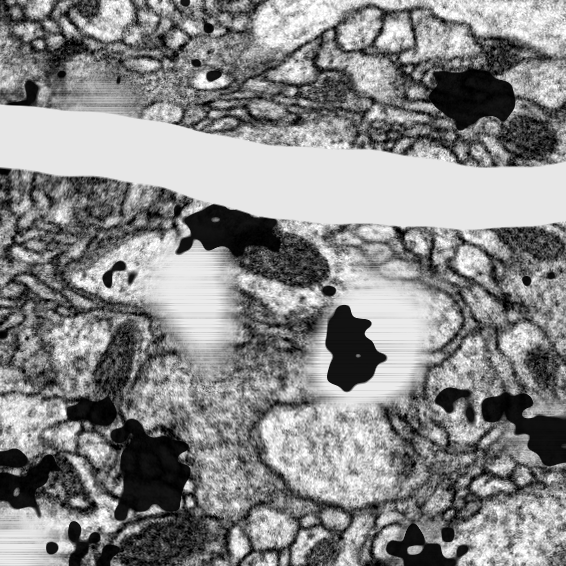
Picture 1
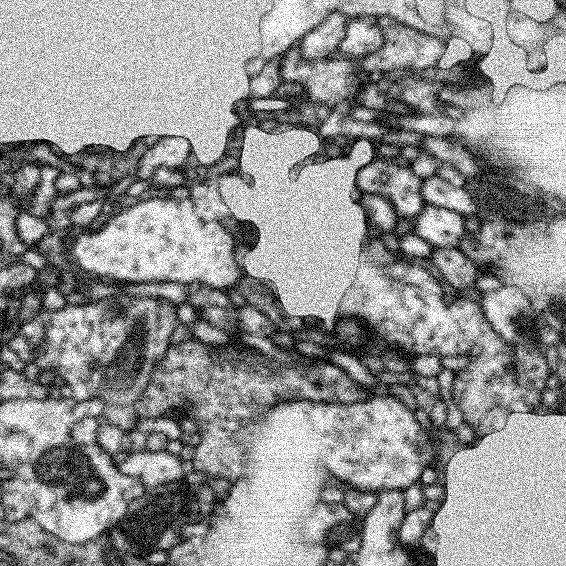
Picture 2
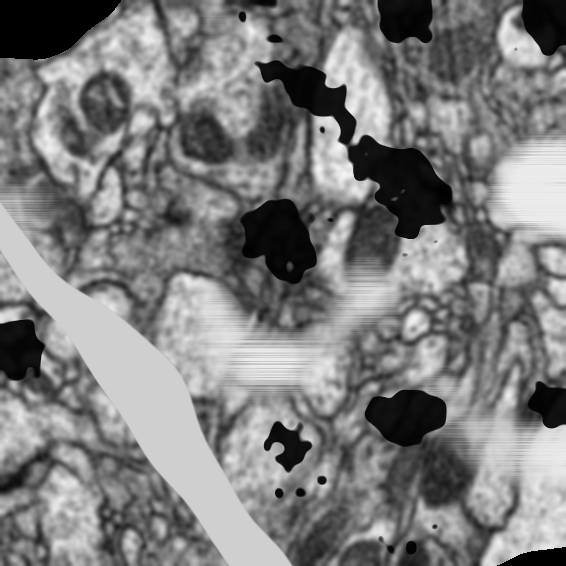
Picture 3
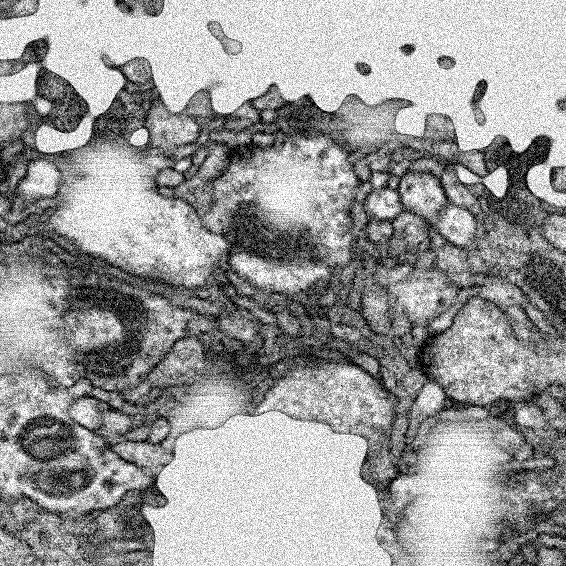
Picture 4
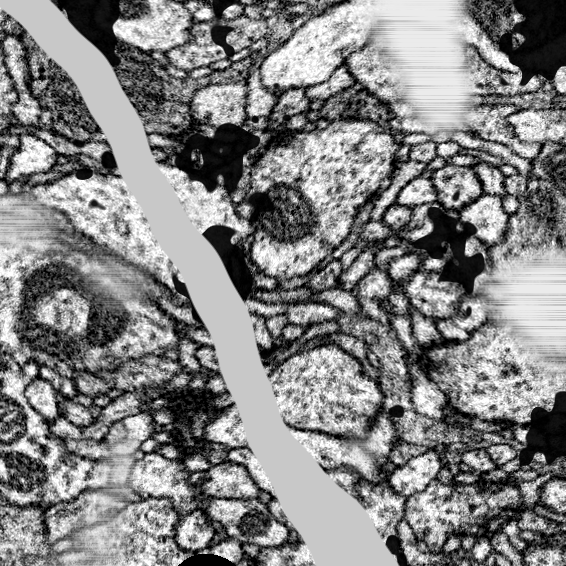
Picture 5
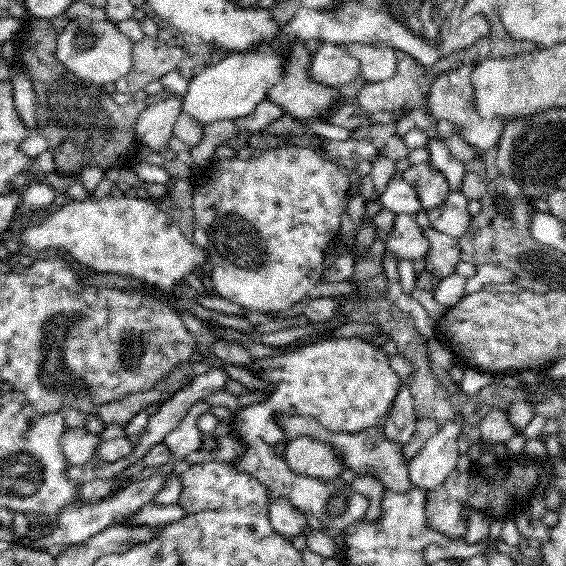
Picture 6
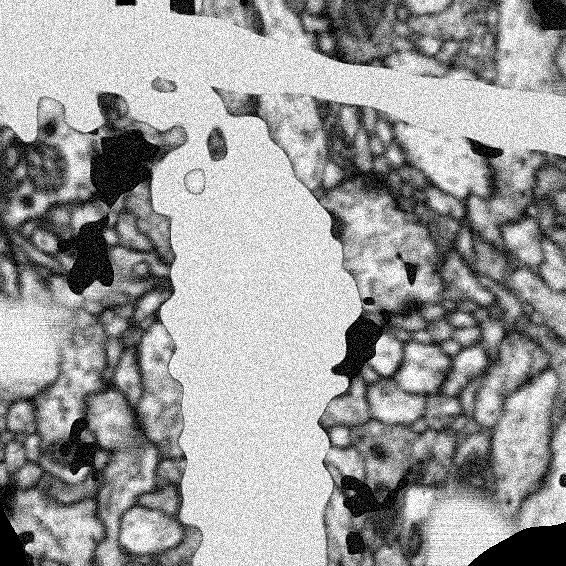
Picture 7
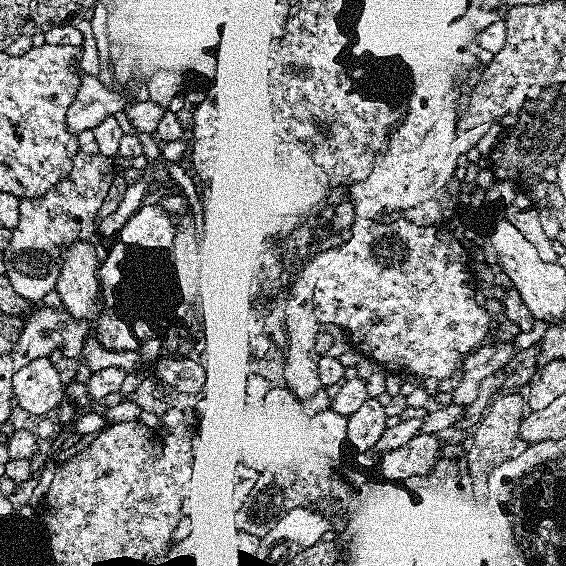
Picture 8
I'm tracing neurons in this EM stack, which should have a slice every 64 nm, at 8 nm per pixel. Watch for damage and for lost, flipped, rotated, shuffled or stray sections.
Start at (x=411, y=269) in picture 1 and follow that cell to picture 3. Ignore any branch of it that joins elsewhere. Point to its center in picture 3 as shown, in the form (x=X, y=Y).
(x=367, y=342)

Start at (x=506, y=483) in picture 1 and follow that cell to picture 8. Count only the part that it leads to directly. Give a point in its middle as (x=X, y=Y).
(x=20, y=445)

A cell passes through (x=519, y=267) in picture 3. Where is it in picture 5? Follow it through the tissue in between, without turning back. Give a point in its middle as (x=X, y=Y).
(x=391, y=80)

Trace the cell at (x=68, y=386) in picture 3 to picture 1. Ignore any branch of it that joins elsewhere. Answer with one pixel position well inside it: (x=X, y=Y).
(x=334, y=517)

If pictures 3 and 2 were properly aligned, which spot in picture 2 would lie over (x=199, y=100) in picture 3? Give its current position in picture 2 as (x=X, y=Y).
(x=86, y=378)

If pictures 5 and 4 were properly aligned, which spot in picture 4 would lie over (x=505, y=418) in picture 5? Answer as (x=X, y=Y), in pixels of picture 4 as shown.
(x=502, y=399)

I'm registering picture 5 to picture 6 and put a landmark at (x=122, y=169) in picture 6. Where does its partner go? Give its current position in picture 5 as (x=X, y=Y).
(x=174, y=136)

